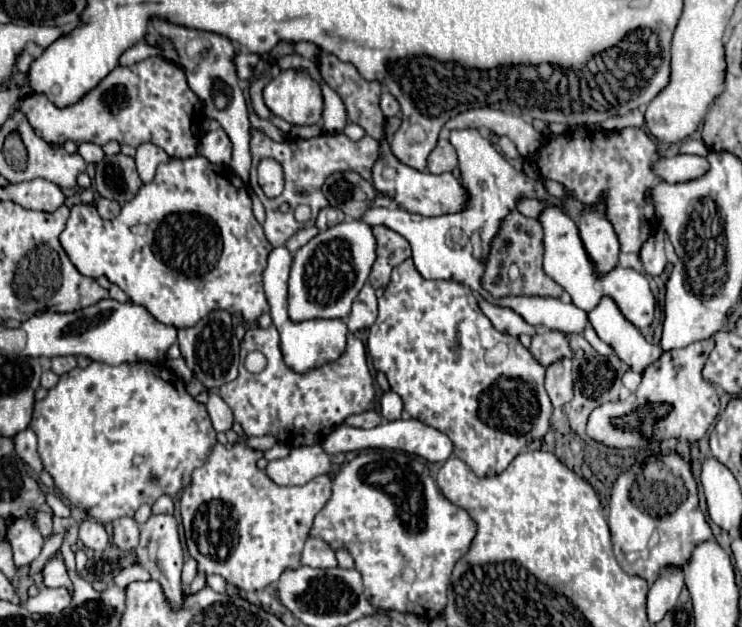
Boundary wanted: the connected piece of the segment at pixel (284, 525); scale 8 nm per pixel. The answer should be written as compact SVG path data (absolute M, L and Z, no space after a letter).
M237 442L231 448L215 444L207 462L193 472L191 484L181 496L181 516L187 526L187 542L191 540L191 522L199 506L221 500L231 504L237 538L225 560L203 556L197 548L189 548L189 554L199 562L199 570L207 574L221 574L229 584L253 592L277 582L281 570L301 566L301 552L309 536L311 524L317 512L325 506L331 494L331 476L321 474L303 486L277 486L263 470L257 468L257 460L263 458L261 450L249 448L245 442Z

